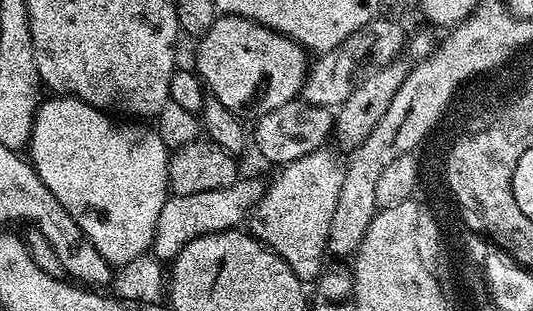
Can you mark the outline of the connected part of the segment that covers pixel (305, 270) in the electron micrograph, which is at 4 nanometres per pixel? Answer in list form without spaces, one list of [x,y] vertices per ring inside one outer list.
[[[323,147],[304,155],[300,159],[290,161],[287,165],[277,170],[278,178],[265,186],[262,198],[248,214],[248,229],[254,234],[254,238],[264,243],[292,271],[303,283],[310,283],[317,278],[324,268],[324,262],[328,257],[328,235],[332,227],[332,215],[336,212],[336,199],[340,199],[340,183],[342,182],[343,158],[338,158],[330,150]]]

